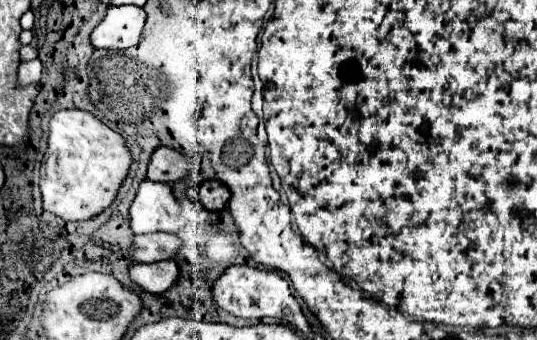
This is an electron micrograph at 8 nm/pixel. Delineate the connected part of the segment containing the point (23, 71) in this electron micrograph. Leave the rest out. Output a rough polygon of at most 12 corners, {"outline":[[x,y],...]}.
{"outline":[[41,61],[21,63],[19,81],[23,85],[39,81]]}

